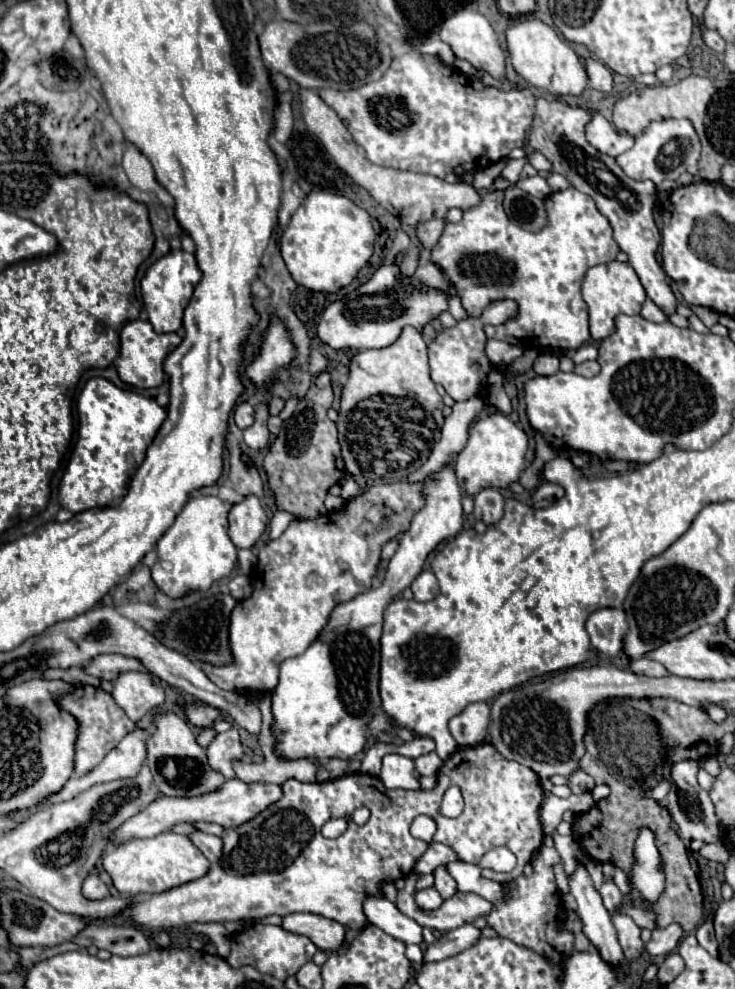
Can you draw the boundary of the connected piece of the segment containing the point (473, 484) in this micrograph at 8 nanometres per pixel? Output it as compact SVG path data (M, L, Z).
M493 412L473 422L469 428L469 440L455 458L455 474L459 486L469 496L477 494L487 486L507 488L511 482L517 482L519 474L525 470L525 452L527 452L527 436L507 416Z

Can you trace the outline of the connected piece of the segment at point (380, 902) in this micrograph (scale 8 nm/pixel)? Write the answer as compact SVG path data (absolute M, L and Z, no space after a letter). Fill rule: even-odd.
M365 894L363 900L363 912L369 920L369 924L375 924L389 936L405 942L405 944L421 944L421 926L403 916L393 902L389 902L383 894Z

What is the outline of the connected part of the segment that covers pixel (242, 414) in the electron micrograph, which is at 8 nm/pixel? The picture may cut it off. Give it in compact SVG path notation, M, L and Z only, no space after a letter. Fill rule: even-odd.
M241 402L241 404L235 408L233 418L235 418L235 424L237 424L241 430L245 430L247 426L251 426L251 424L253 424L253 408L251 408L251 404L249 404L249 402Z

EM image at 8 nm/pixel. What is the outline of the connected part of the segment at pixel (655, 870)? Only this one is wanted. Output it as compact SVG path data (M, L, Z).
M649 826L639 828L633 858L635 862L627 876L629 892L623 894L621 906L633 906L641 900L653 904L665 890L665 874L661 868L661 854L655 844L655 832Z

